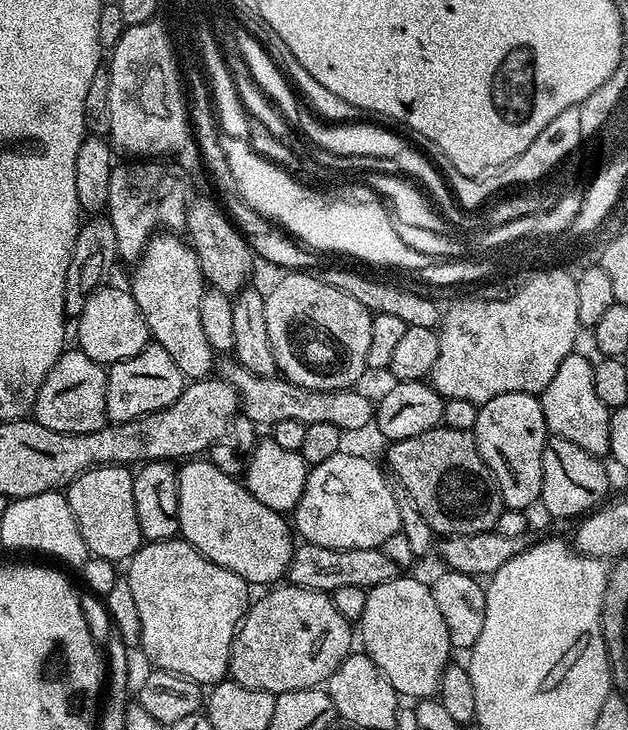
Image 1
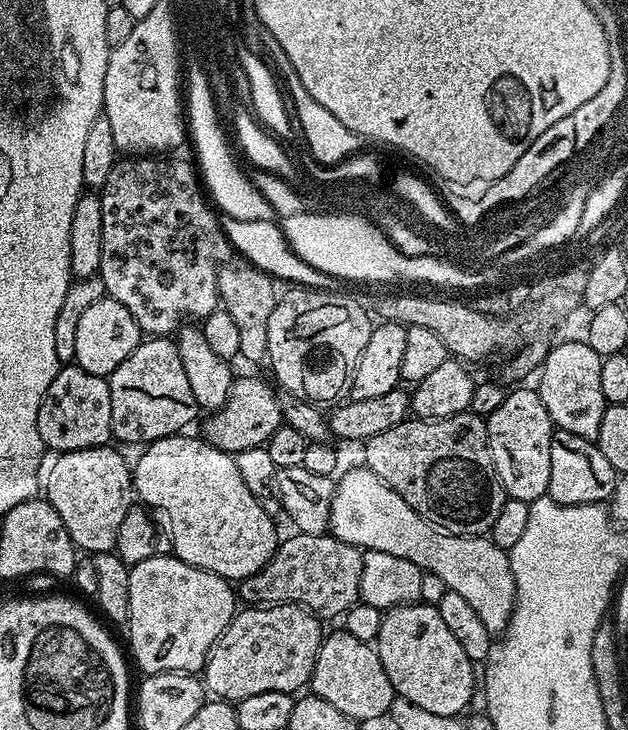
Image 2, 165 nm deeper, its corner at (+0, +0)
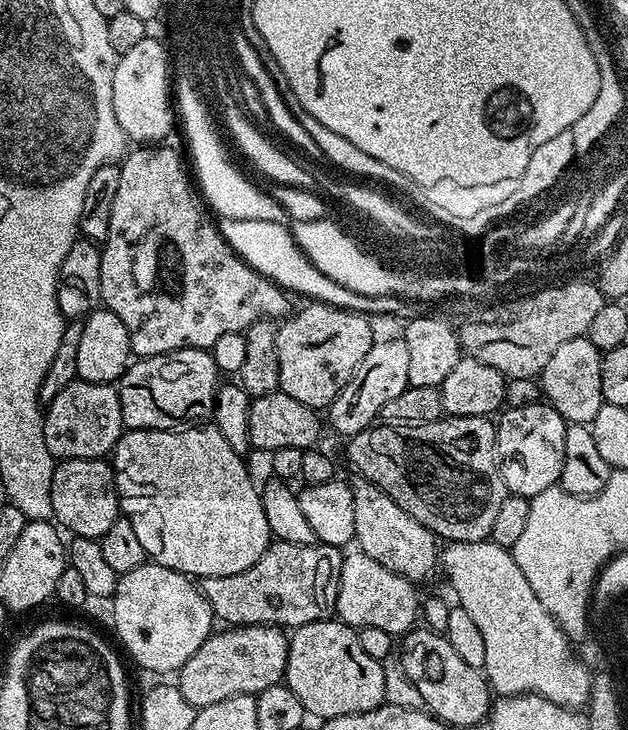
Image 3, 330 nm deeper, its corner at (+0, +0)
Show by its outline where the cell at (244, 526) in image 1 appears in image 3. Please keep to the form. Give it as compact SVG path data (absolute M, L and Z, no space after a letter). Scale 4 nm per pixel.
M204 422L199 426L184 426L179 430L169 430L167 428L133 428L125 431L121 435L120 441L116 444L110 456L112 471L116 474L116 493L120 496L120 507L125 513L128 512L148 512L153 508L156 516L160 519L160 556L158 563L166 566L175 572L181 572L183 576L189 578L203 578L206 576L221 576L222 574L238 574L267 550L269 544L273 543L274 537L270 526L266 526L266 510L262 510L260 501L260 488L252 481L252 476L248 473L248 468L244 465L245 457L241 453L234 451L230 442L222 438L222 434L216 429L215 423Z

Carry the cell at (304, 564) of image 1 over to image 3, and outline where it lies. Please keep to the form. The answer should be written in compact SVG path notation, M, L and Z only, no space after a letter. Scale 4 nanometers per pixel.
M276 540L269 544L267 550L246 570L238 574L222 574L221 576L206 576L199 581L200 593L206 598L213 617L221 620L224 626L243 626L246 624L271 624L295 630L310 622L331 620L336 616L338 602L338 582L342 574L344 556L341 549L329 544L295 544Z

